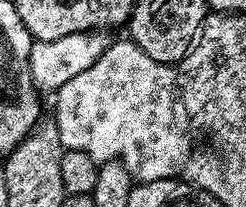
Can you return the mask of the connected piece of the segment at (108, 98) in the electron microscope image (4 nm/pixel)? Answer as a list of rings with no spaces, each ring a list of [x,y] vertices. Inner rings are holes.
[[[124,41],[124,43],[112,42],[105,49],[105,53],[101,53],[101,57],[97,57],[97,61],[93,61],[93,65],[89,65],[89,69],[85,69],[83,73],[77,73],[77,77],[73,77],[71,81],[65,81],[65,85],[59,87],[54,99],[55,116],[53,116],[53,122],[59,128],[59,142],[63,144],[66,150],[89,153],[89,157],[93,157],[93,161],[98,164],[116,161],[123,163],[126,165],[127,170],[130,171],[132,180],[141,183],[157,181],[158,179],[173,179],[184,170],[189,158],[189,150],[187,151],[187,139],[183,136],[182,129],[175,124],[175,111],[177,115],[176,72],[168,64],[153,61],[153,57],[149,57],[135,43],[130,41]]]

